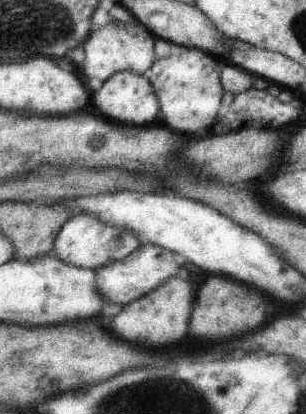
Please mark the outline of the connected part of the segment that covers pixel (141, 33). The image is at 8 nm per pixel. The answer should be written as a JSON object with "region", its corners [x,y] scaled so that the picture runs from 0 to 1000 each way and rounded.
{"region":[[[366,48],[350,60],[301,72],[268,106],[275,128],[268,176],[281,191],[320,191],[333,198],[369,176],[395,171],[467,179],[510,145],[503,97],[503,85],[448,51],[399,56]]]}

